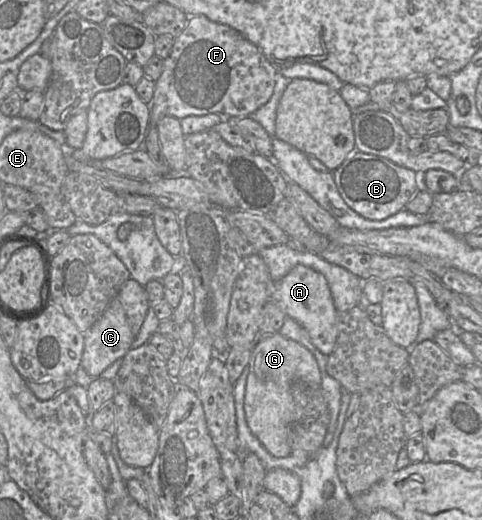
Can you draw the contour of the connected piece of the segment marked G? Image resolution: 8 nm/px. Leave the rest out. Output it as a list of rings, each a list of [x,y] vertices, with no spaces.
[[[279,332],[262,336],[252,349],[245,389],[244,410],[247,424],[265,449],[275,457],[291,454],[290,427],[297,421],[291,385],[303,381],[321,387],[321,374],[313,354],[302,344]]]

